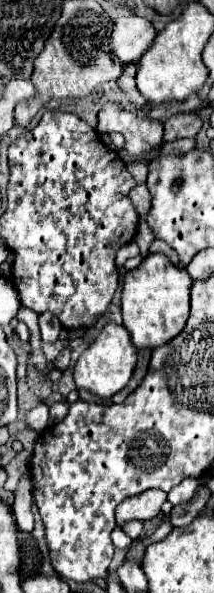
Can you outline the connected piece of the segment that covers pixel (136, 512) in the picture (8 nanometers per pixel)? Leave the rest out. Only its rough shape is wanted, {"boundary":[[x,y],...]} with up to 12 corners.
{"boundary":[[145,491],[123,501],[115,521],[149,521],[159,515],[167,493]]}

